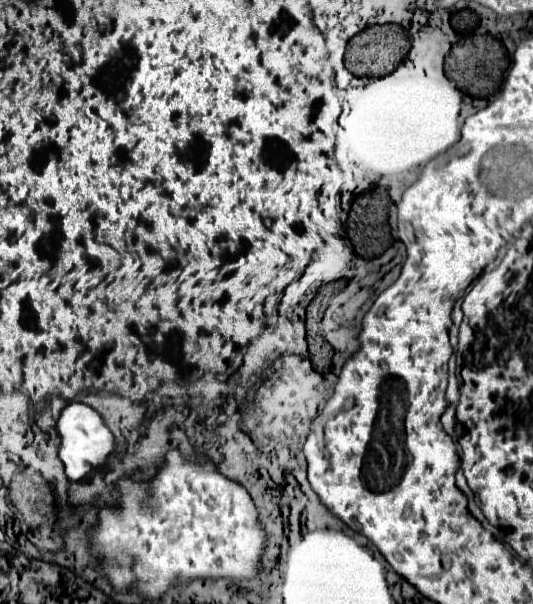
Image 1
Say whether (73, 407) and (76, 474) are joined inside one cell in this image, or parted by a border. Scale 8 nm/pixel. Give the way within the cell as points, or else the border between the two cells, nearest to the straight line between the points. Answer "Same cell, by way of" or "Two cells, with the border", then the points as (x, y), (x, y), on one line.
Same cell, by way of (78, 441)

